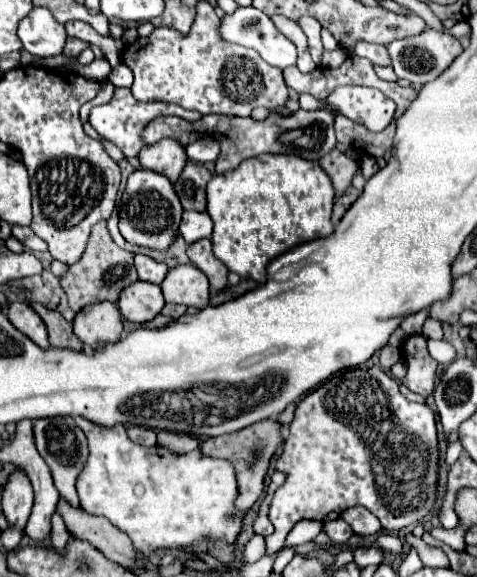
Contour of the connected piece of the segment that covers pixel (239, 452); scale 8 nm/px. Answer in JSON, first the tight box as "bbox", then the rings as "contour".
{"bbox":[200,418,282,510],"contour":[[[274,418],[256,422],[244,430],[226,434],[226,436],[214,436],[214,438],[206,438],[200,446],[200,450],[206,456],[214,456],[214,458],[226,458],[234,464],[236,470],[236,478],[238,478],[238,488],[240,488],[240,496],[236,500],[236,506],[240,510],[248,510],[260,496],[264,490],[264,476],[268,472],[268,464],[276,452],[276,448],[282,442],[282,424]]]}

